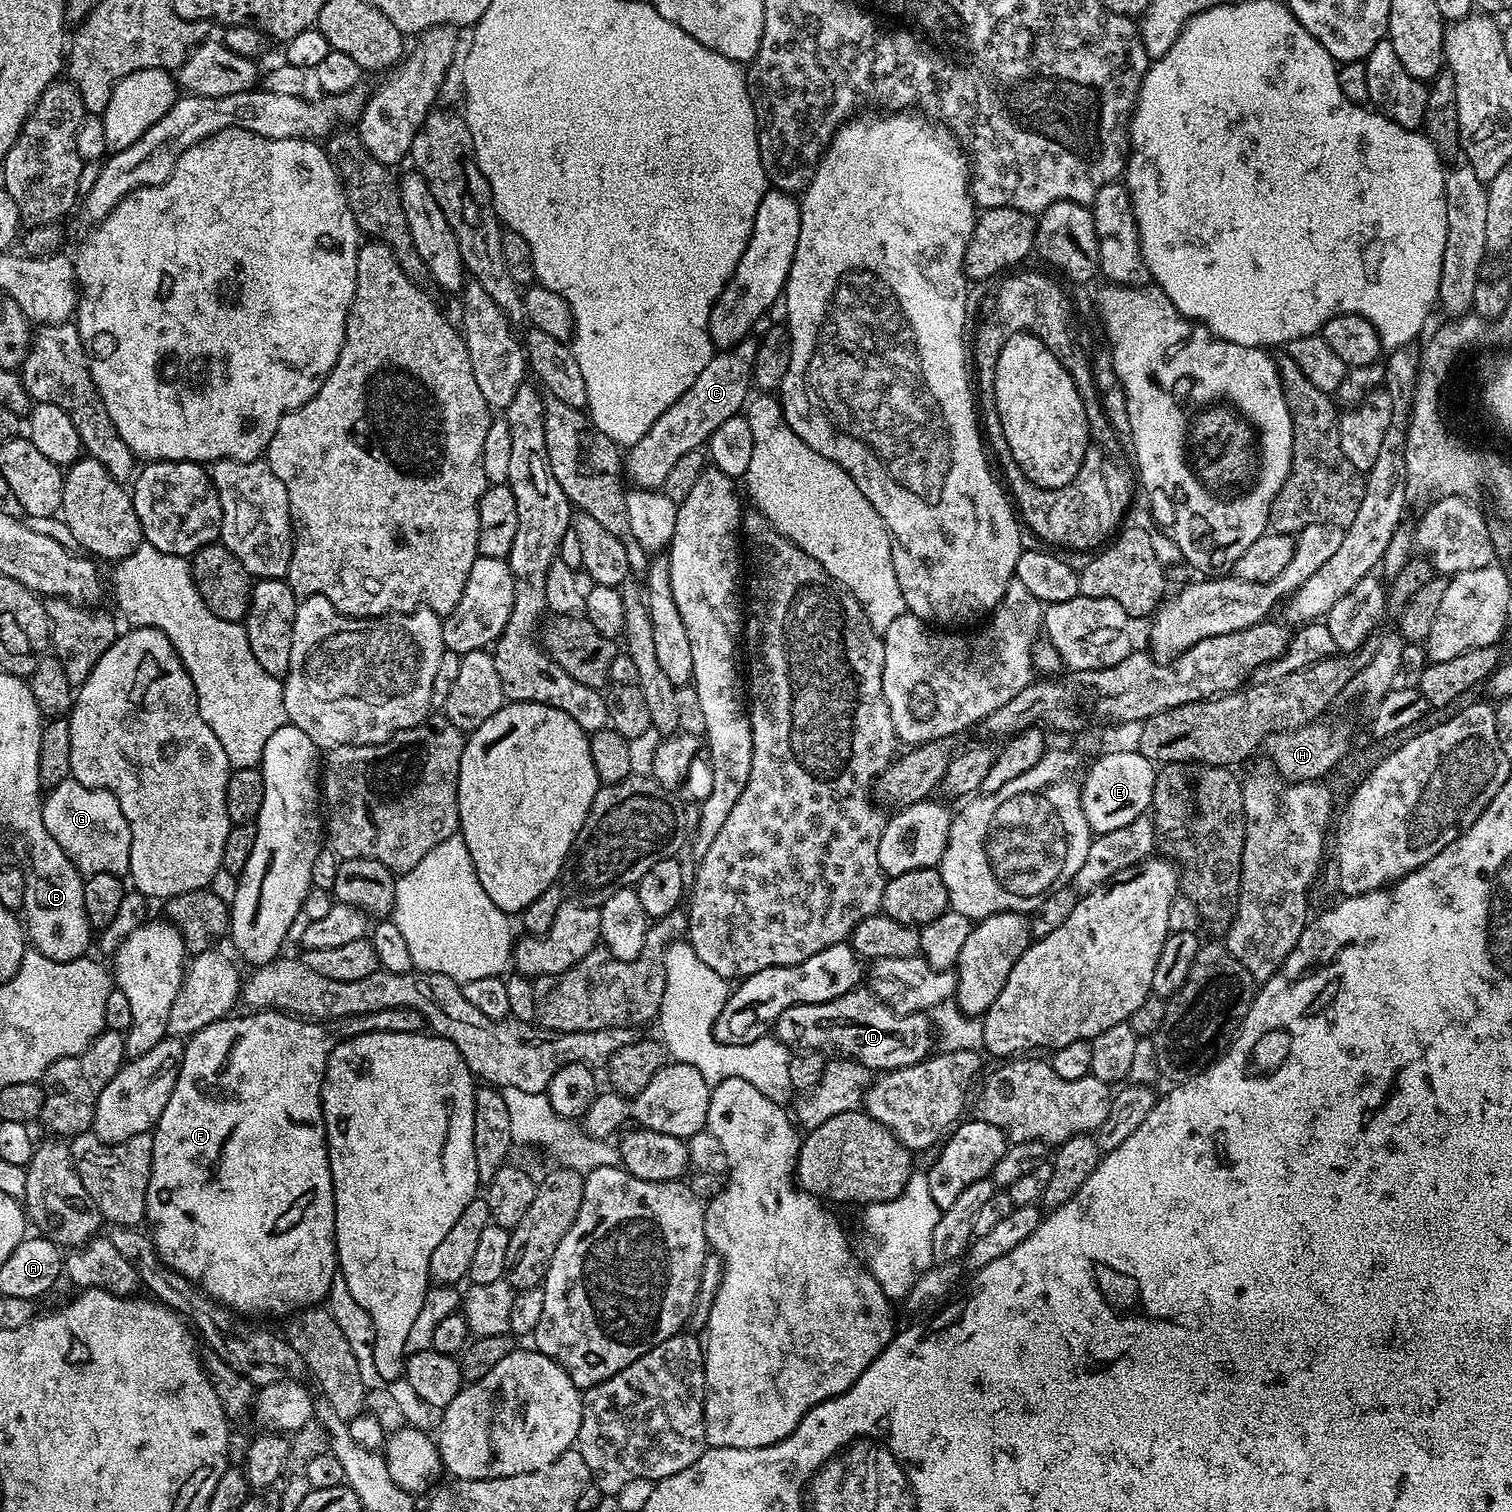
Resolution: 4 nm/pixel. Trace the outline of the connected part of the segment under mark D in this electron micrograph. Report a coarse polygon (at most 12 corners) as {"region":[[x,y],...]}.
{"region":[[871,991],[790,1006],[775,1039],[880,1074],[927,1060],[931,1019]]}

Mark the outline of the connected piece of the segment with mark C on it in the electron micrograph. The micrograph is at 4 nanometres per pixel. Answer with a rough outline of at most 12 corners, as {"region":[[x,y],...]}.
{"region":[[749,338],[713,354],[694,386],[630,445],[622,468],[663,489],[682,454],[741,415]]}

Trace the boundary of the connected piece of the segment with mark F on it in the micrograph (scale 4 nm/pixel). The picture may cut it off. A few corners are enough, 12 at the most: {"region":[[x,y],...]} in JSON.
{"region":[[283,1010],[184,1044],[152,1137],[167,1268],[244,1318],[338,1275],[324,1078]]}

